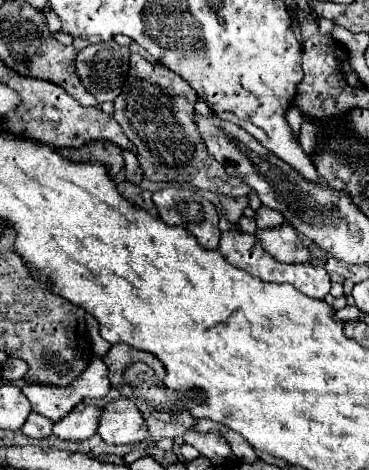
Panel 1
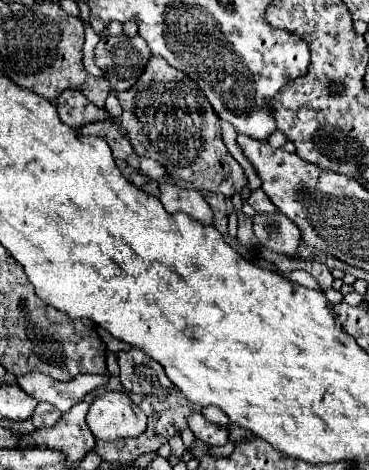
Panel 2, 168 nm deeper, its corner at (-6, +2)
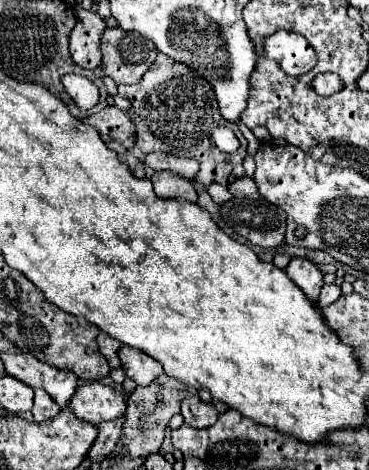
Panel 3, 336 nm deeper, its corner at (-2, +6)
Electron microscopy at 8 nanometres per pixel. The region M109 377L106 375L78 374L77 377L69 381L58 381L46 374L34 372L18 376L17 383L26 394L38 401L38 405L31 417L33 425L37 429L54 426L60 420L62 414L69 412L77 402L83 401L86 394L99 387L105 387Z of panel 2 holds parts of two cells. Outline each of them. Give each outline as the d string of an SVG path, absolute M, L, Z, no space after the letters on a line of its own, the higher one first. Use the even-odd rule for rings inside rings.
M39 372L17 377L17 383L26 394L39 402L49 402L60 412L69 412L77 402L94 389L105 387L110 376L78 374L69 381L58 381Z
M39 402L32 414L32 422L35 428L47 428L54 426L62 417L63 412L60 412L56 406L49 402Z

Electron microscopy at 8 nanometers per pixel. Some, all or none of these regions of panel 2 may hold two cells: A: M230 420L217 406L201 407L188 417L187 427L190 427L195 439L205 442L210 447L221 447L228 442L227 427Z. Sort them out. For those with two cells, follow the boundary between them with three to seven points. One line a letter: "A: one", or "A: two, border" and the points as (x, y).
A: two, border (199, 409), (207, 419), (226, 427)

